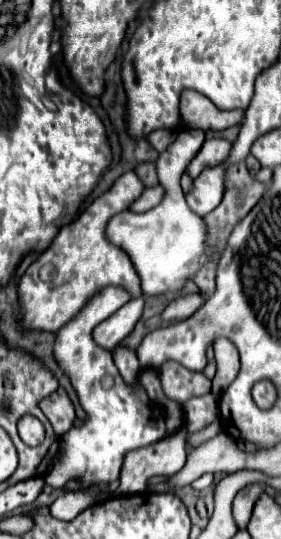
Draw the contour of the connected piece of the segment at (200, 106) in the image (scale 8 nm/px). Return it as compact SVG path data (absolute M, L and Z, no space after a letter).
M182 91L180 99L180 117L184 119L182 129L202 129L202 131L222 131L232 125L238 125L244 117L242 111L220 111L208 97L196 91Z

